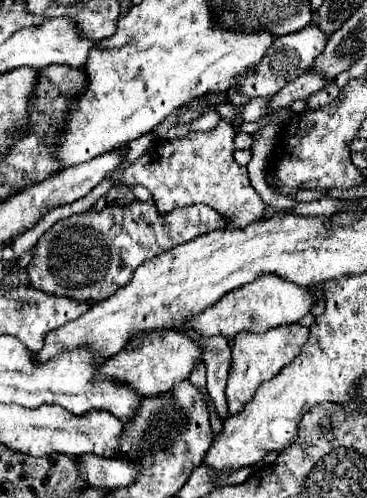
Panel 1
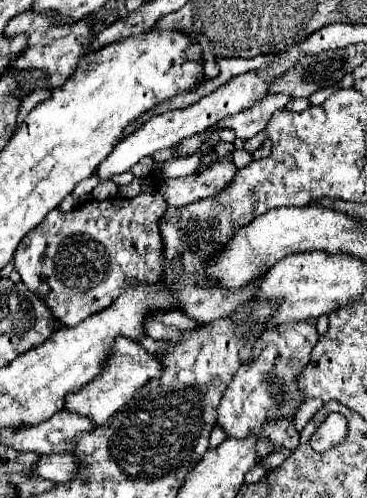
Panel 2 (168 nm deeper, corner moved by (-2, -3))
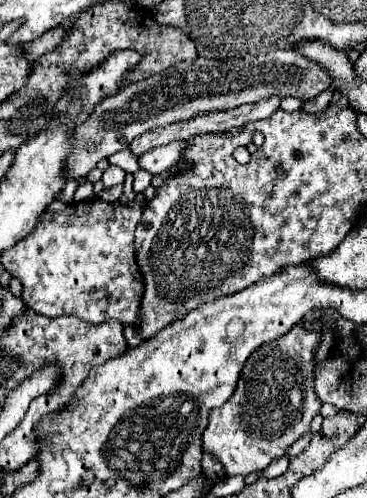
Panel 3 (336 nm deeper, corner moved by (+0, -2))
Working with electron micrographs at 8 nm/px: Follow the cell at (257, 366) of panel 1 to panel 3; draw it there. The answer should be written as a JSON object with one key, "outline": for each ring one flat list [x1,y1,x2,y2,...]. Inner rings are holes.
{"outline":[[301,324,293,326,281,340,273,340,265,346,259,346,245,362,241,370,241,378,237,382,235,394,221,406,211,410,209,424,203,432,203,452,213,454,225,468,225,476,249,476,251,472,259,472,271,464,271,460,281,458,287,448,297,442,307,430,311,420,319,414,321,400,313,390,313,374,315,374,315,352,319,348,321,334,315,330,307,330]]}

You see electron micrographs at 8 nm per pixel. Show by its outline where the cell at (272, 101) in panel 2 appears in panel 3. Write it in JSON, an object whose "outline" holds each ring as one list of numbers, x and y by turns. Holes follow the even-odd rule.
{"outline":[[171,142,167,146,153,148,143,156,139,156,139,168,147,170,151,176,159,176,177,164,183,148,185,148,185,142]]}

